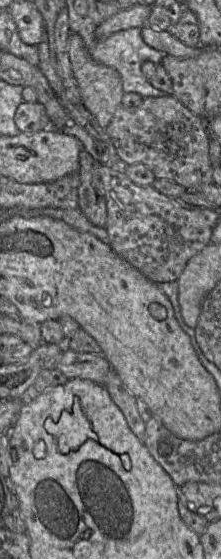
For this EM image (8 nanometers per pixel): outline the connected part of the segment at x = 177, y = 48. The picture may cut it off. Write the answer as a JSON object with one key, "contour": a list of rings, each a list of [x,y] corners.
{"contour":[[[149,25],[141,28],[141,35],[144,42],[151,48],[180,58],[196,57],[203,48],[186,46],[168,31],[155,30]]]}

